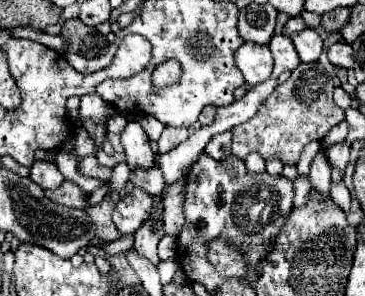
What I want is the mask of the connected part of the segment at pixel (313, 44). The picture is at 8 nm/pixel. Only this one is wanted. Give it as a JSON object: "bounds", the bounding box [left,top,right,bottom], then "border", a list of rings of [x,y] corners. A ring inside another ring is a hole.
{"bounds":[291,29,323,63],"border":[[[303,29],[299,33],[293,33],[291,41],[293,41],[293,45],[295,45],[303,63],[317,61],[321,51],[323,51],[323,41],[313,29]]]}

